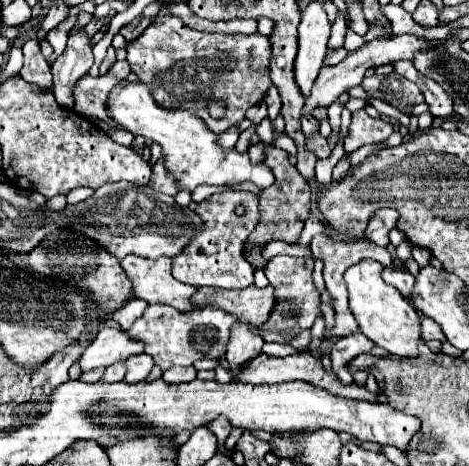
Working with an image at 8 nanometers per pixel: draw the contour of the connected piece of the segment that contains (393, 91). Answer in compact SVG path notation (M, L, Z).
M398 73L370 75L370 77L364 77L360 85L364 87L364 91L370 97L390 103L392 107L396 107L400 111L410 109L416 103L424 103L424 95L422 95L420 87L414 81L400 77Z

